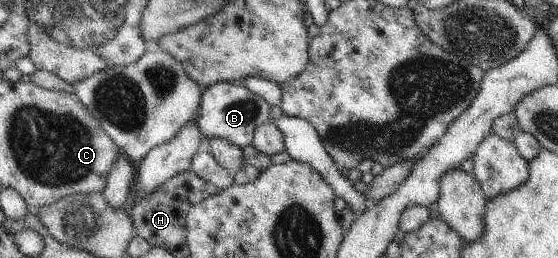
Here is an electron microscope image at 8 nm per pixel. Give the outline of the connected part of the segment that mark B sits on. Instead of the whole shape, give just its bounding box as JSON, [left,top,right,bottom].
[194,82,271,149]

